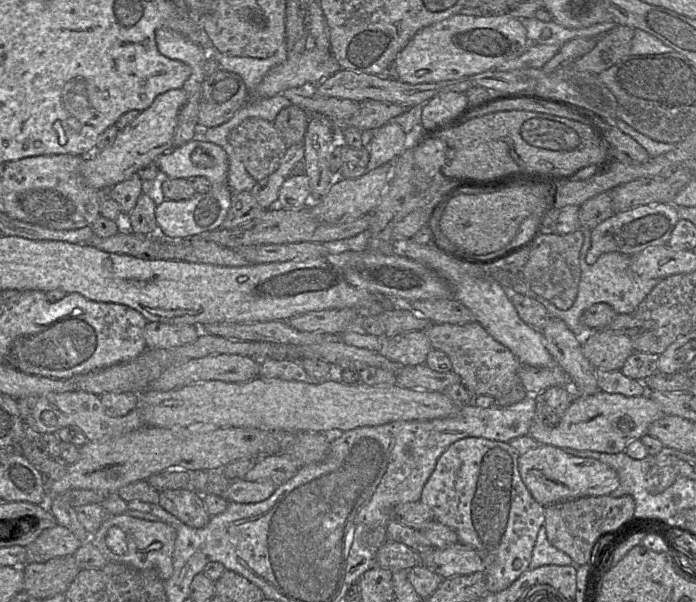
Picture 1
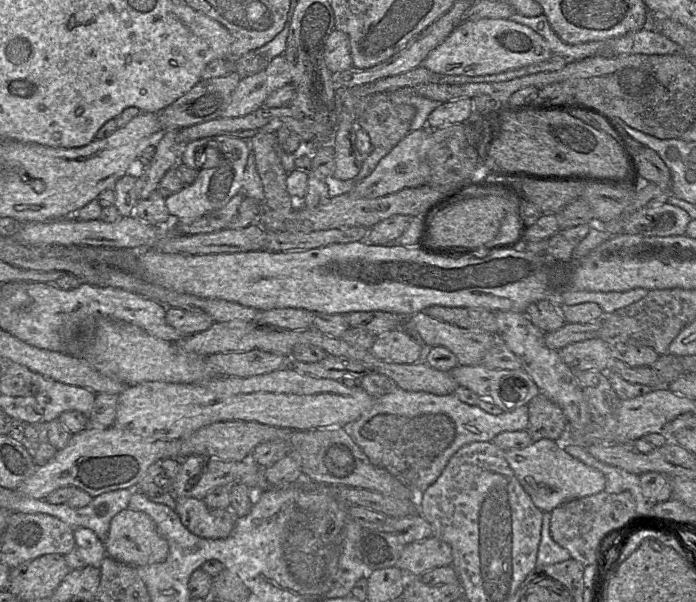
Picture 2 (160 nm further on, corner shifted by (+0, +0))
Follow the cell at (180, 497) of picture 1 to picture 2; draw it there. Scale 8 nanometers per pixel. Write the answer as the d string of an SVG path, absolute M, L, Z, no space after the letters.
M176 498L174 511L192 534L213 540L227 538L237 518L230 508L211 509L204 500L196 498Z

